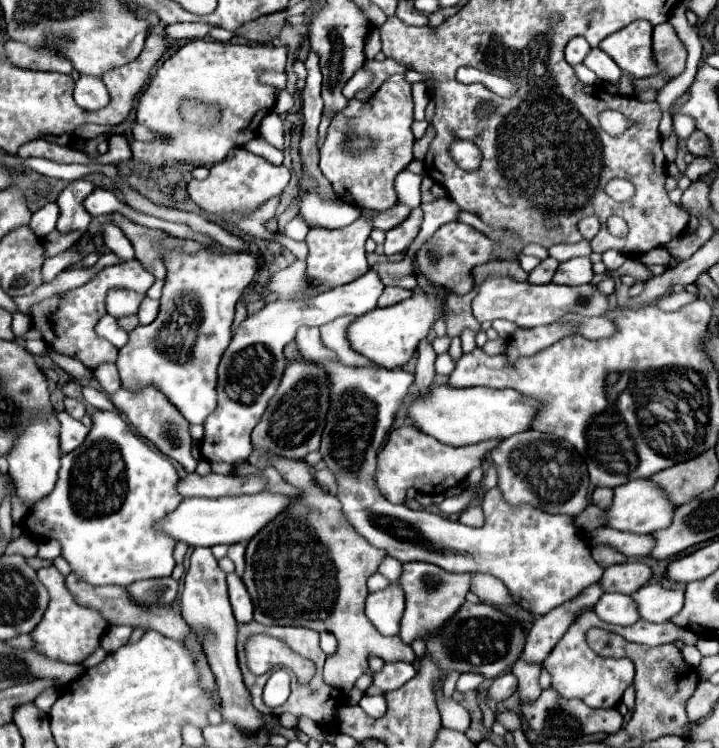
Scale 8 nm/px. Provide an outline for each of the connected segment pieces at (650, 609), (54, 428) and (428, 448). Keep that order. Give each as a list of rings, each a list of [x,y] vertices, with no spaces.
[[[648,582],[644,588],[638,588],[632,598],[644,620],[660,624],[672,620],[682,610],[684,592],[666,590],[658,582]]]
[[[50,416],[48,420],[34,420],[26,428],[26,432],[16,440],[12,452],[8,454],[10,464],[10,478],[14,484],[14,496],[20,498],[20,502],[30,510],[36,500],[42,500],[52,492],[60,468],[60,448],[58,448],[58,420],[56,416]]]
[[[412,426],[396,428],[388,434],[388,442],[378,452],[378,488],[392,504],[402,504],[406,500],[408,488],[416,488],[418,492],[430,496],[444,494],[450,488],[458,486],[472,468],[482,466],[486,454],[490,454],[498,444],[500,440],[488,440],[484,444],[474,444],[468,448],[452,448],[440,444],[436,438],[422,434]]]

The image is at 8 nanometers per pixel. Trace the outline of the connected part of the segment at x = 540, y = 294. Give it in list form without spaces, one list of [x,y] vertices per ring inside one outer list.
[[[490,276],[480,284],[476,298],[472,300],[472,314],[478,322],[492,322],[496,318],[510,320],[520,328],[534,328],[560,320],[566,312],[582,316],[600,316],[606,310],[606,296],[602,296],[592,284],[582,286],[558,286],[558,284],[528,284],[512,278]]]

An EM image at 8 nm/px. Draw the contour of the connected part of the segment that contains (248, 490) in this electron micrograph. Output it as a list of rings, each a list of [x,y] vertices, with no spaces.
[[[188,474],[186,478],[180,478],[176,484],[176,490],[182,498],[222,498],[222,496],[240,496],[240,494],[256,494],[264,490],[264,480],[258,476],[250,478],[238,478],[234,474],[220,476],[220,474],[208,474],[198,476]]]

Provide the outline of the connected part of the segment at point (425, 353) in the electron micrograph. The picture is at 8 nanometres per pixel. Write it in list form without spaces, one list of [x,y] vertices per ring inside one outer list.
[[[424,338],[418,344],[418,362],[416,362],[416,386],[420,390],[420,394],[426,394],[432,386],[432,378],[434,378],[434,358],[436,352],[432,350],[432,344]]]

